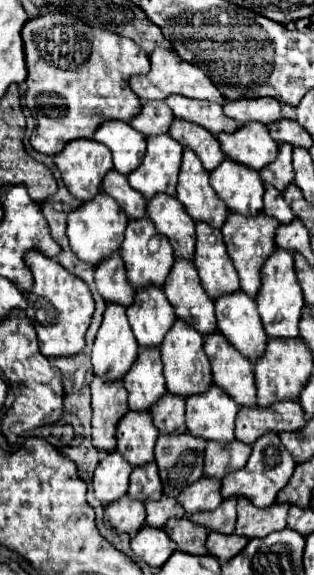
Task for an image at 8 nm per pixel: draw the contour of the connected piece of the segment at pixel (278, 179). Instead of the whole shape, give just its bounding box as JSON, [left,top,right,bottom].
[259,146,293,190]

